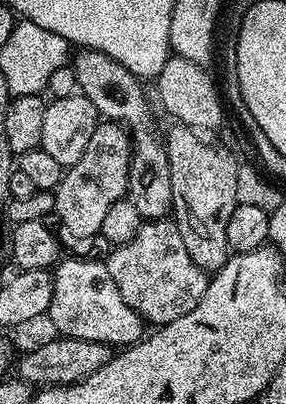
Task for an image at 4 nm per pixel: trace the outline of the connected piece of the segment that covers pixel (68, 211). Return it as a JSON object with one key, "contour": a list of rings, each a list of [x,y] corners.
{"contour":[[[103,120],[96,131],[92,131],[92,139],[88,139],[84,155],[80,155],[80,159],[76,159],[76,163],[63,172],[62,182],[53,190],[53,216],[58,217],[62,224],[63,234],[66,232],[68,236],[79,237],[82,241],[101,234],[108,207],[127,196],[131,148],[131,138],[121,124]]]}

